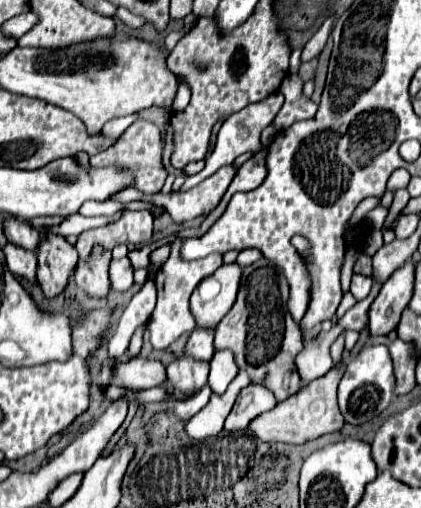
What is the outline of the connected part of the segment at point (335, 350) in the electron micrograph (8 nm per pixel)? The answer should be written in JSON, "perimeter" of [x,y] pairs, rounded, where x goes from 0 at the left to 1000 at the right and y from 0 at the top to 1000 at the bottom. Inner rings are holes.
{"perimeter":[[[817,650],[803,665],[796,669],[796,673],[784,683],[784,695],[789,699],[791,707],[791,722],[800,720],[812,707],[812,693],[817,689],[817,667],[819,667],[819,654]]]}

